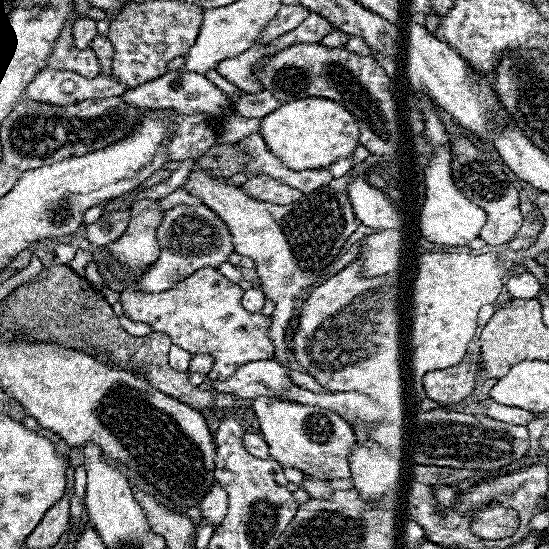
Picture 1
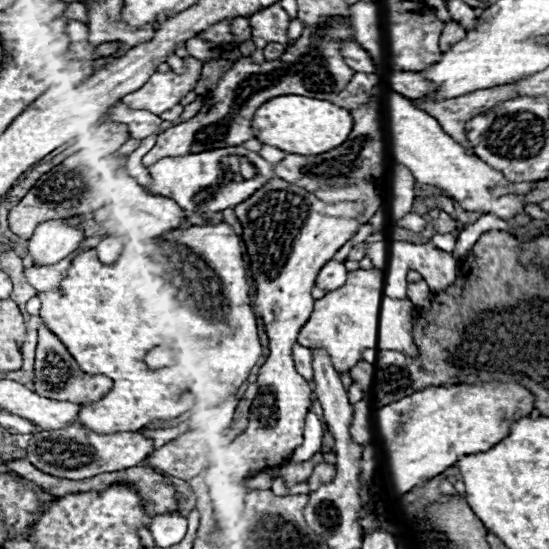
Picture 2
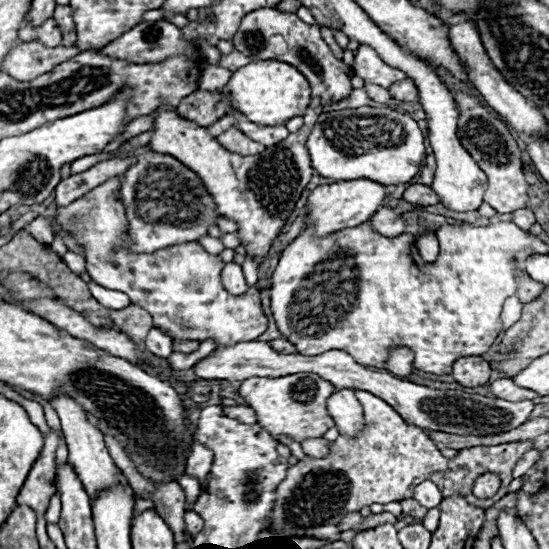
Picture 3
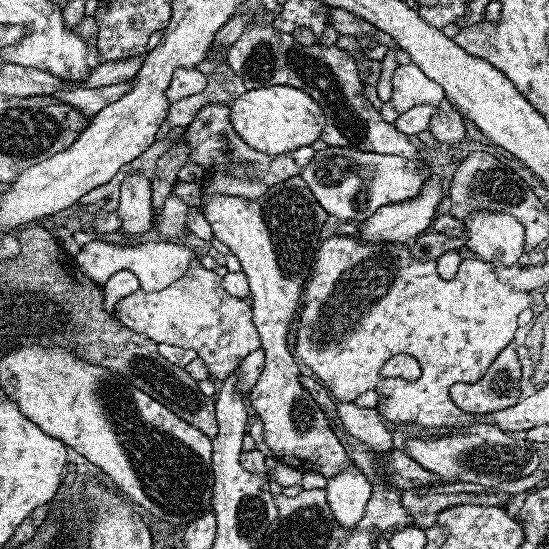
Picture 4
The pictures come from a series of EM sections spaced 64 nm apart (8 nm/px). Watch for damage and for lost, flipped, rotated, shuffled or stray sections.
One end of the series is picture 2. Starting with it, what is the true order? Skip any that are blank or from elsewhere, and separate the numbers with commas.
2, 4, 1, 3

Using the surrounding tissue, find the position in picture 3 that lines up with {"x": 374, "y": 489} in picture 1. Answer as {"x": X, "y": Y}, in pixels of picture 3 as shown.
{"x": 354, "y": 439}

